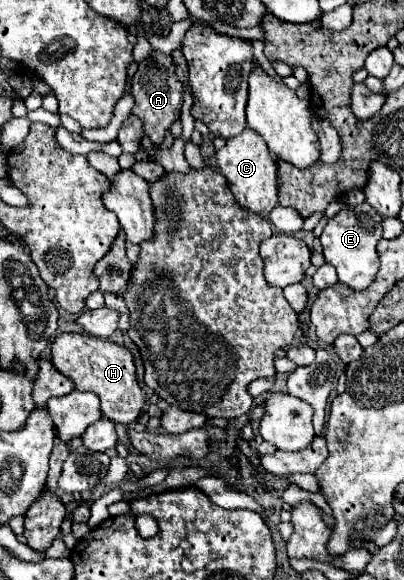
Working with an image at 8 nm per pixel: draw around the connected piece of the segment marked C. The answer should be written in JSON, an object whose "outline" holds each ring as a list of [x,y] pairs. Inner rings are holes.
{"outline":[[[244,128],[240,136],[226,140],[226,144],[216,152],[216,162],[220,172],[226,176],[232,194],[244,208],[256,214],[268,214],[278,206],[278,160],[270,154],[258,132]]]}

